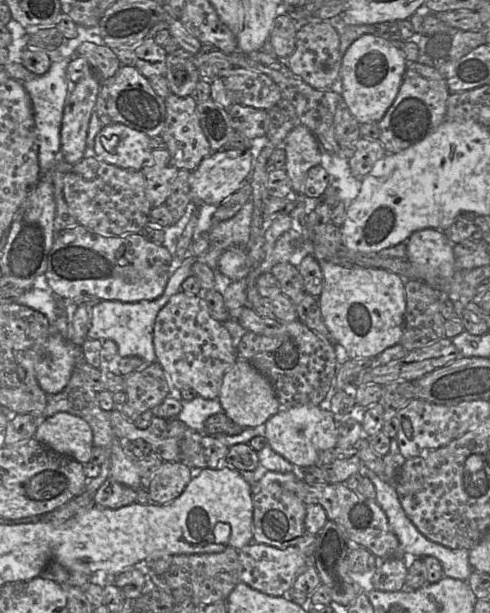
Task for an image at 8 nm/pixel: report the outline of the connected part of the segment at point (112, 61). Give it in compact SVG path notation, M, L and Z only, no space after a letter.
M85 41L78 46L75 56L87 59L101 84L113 77L122 66L116 53L103 43Z

